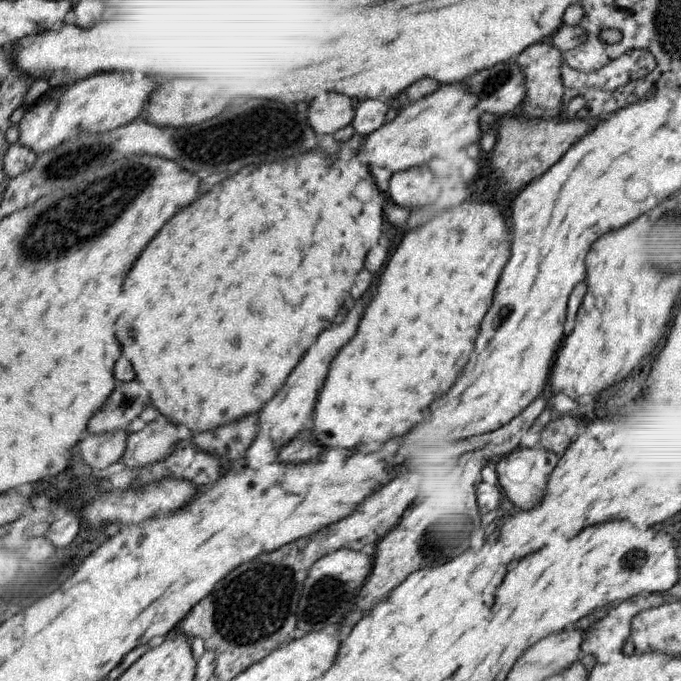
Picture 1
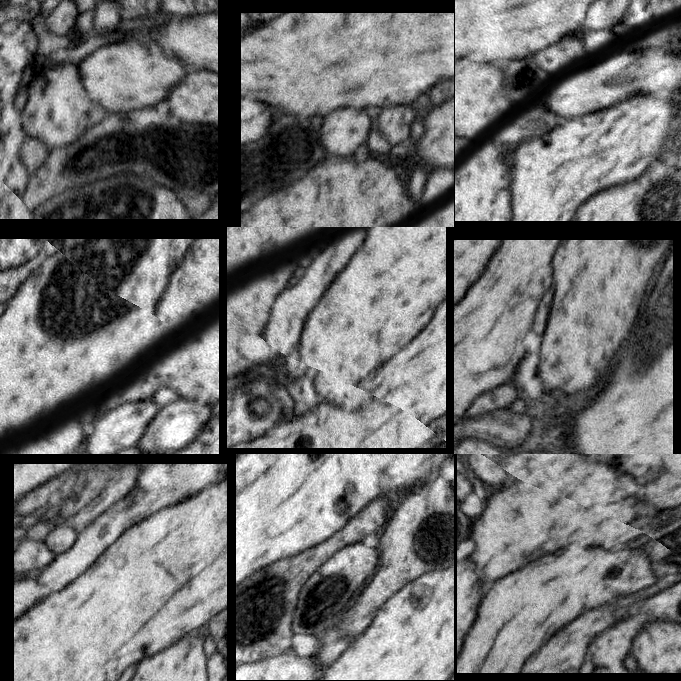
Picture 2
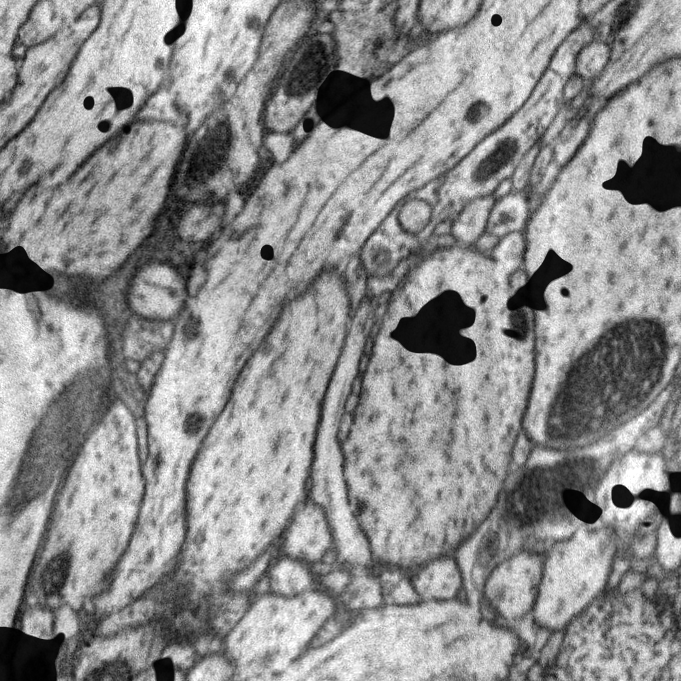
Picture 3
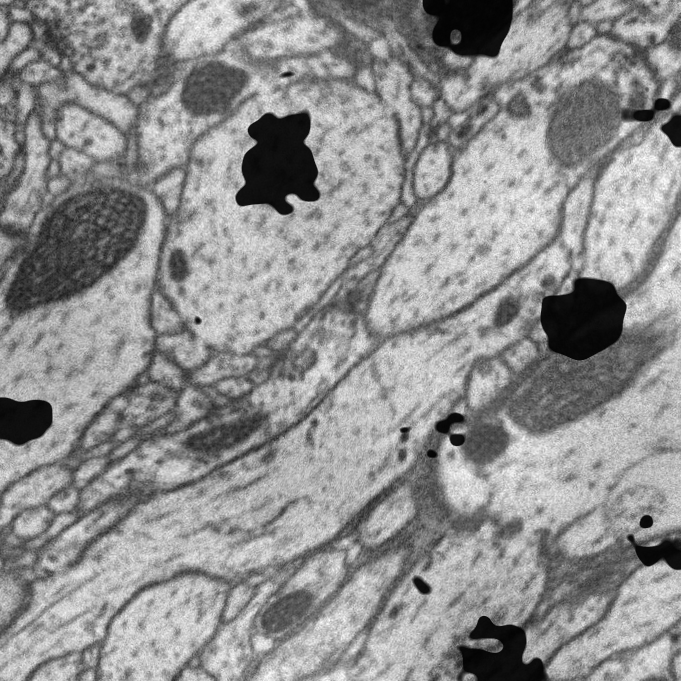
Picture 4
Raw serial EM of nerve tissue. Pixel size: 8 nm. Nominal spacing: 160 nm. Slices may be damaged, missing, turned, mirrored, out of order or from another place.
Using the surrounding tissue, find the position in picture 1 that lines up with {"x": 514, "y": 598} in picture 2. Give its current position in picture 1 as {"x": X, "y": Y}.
{"x": 510, "y": 602}

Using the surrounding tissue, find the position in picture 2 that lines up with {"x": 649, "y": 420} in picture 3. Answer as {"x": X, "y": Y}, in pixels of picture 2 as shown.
{"x": 43, "y": 182}

